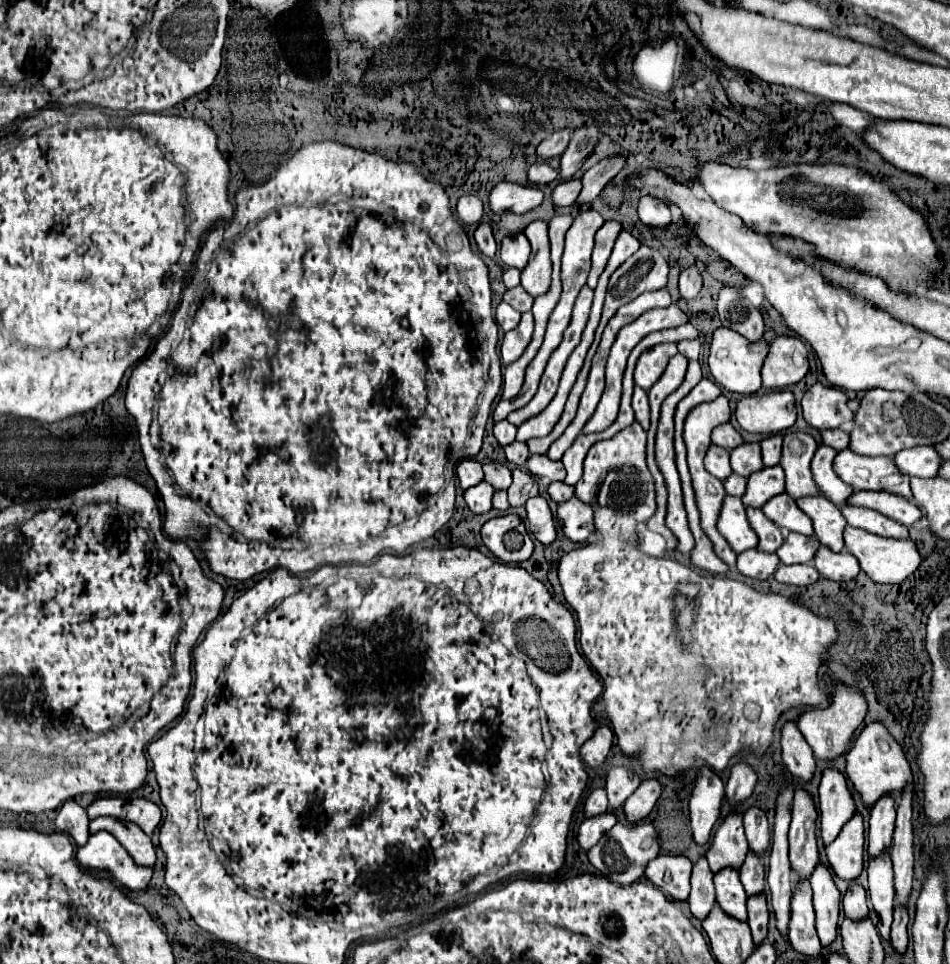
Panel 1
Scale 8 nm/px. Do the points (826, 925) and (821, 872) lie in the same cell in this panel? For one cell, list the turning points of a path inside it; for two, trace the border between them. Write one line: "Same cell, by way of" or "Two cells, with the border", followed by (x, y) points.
Same cell, by way of (820, 898)

